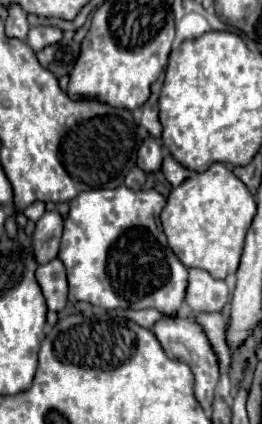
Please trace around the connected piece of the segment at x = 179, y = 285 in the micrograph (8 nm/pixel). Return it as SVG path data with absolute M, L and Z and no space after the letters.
M120 185L120 187L114 187L114 189L98 189L98 191L84 191L80 195L76 195L76 199L70 201L70 213L64 221L64 235L62 235L62 257L58 255L58 259L64 261L66 265L66 275L70 279L70 295L68 299L72 303L76 301L86 301L86 303L92 303L92 305L98 305L98 307L104 307L104 309L158 309L160 313L164 315L174 315L182 309L182 301L184 301L184 291L186 291L186 277L188 277L188 269L176 259L176 255L172 253L172 249L168 247L166 243L166 235L162 231L162 225L160 225L160 211L164 209L166 205L166 199L156 191L156 189L140 189L140 191L134 191L126 185Z

